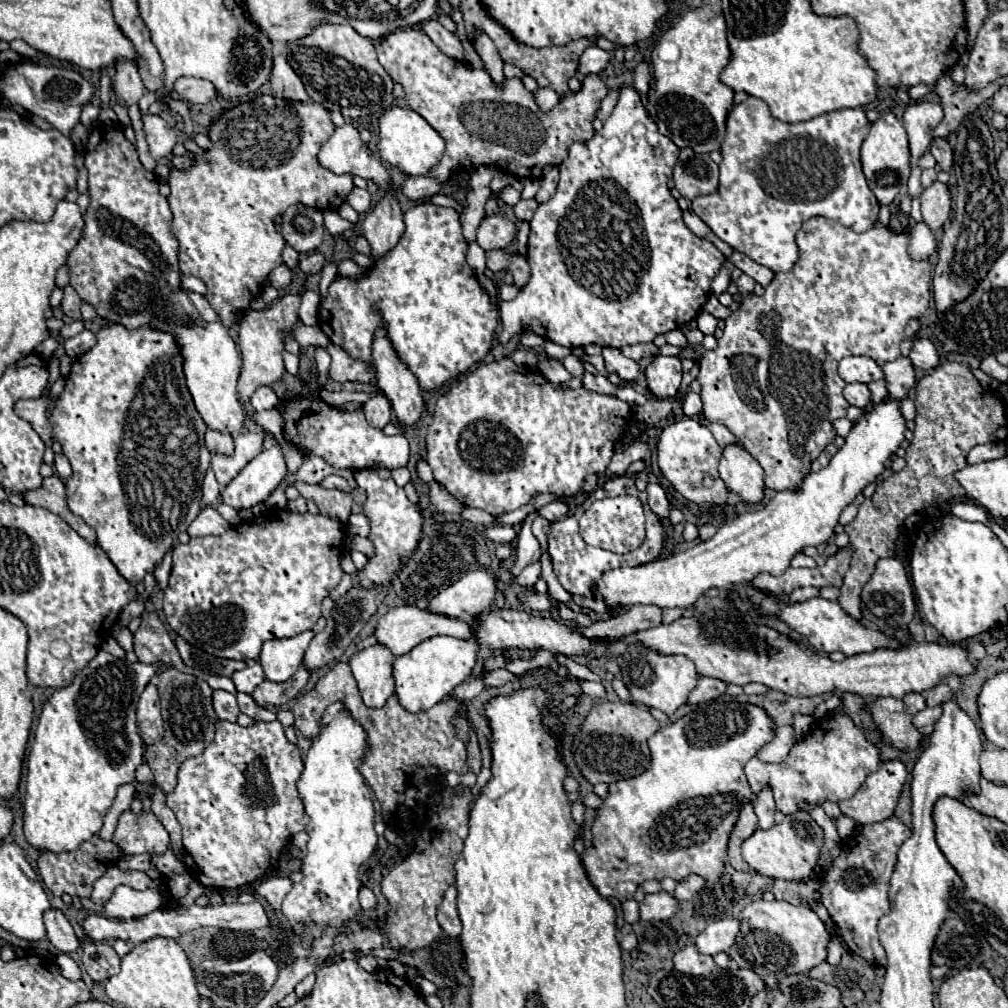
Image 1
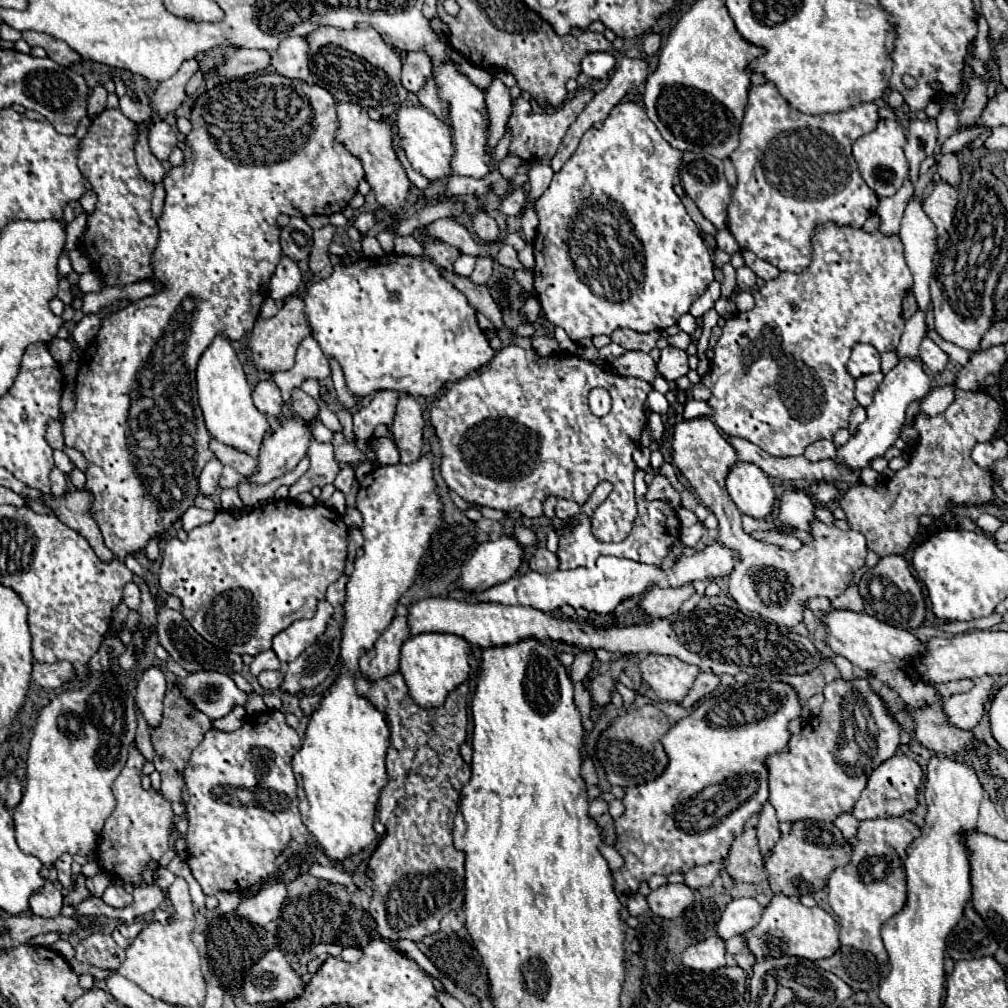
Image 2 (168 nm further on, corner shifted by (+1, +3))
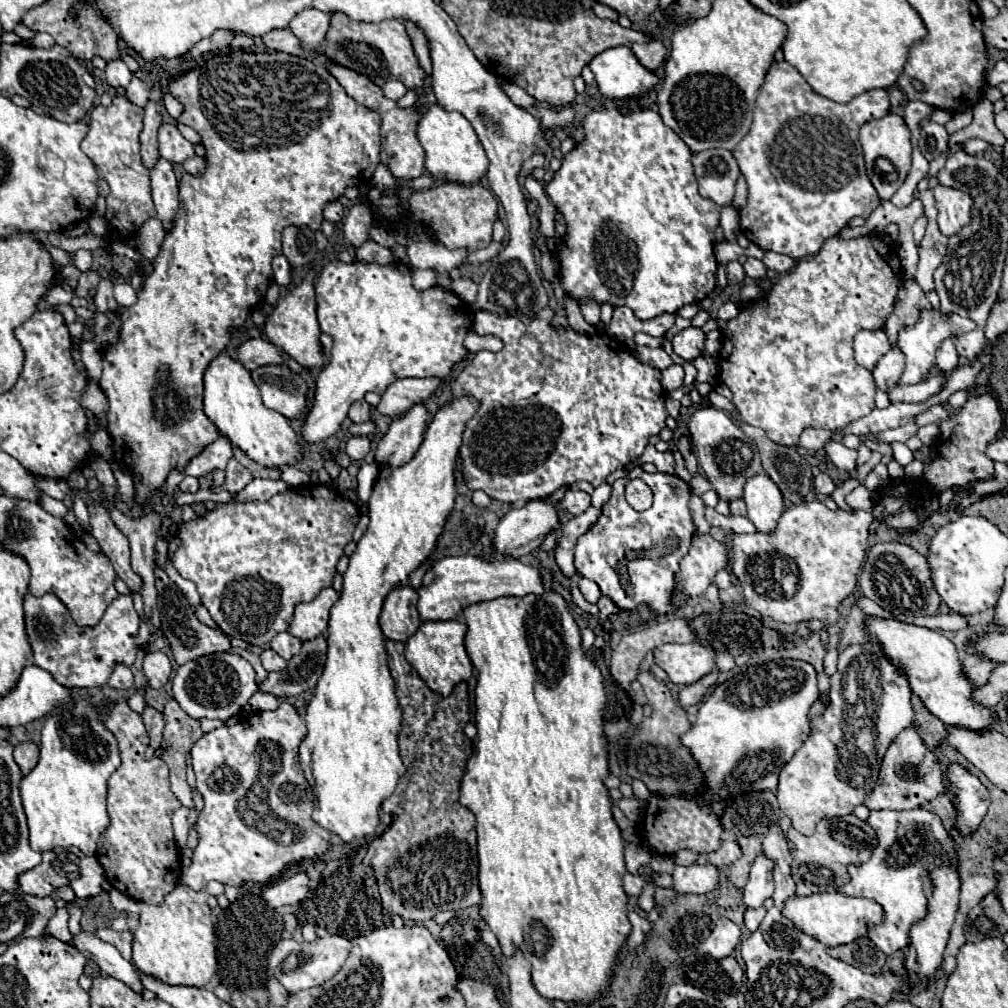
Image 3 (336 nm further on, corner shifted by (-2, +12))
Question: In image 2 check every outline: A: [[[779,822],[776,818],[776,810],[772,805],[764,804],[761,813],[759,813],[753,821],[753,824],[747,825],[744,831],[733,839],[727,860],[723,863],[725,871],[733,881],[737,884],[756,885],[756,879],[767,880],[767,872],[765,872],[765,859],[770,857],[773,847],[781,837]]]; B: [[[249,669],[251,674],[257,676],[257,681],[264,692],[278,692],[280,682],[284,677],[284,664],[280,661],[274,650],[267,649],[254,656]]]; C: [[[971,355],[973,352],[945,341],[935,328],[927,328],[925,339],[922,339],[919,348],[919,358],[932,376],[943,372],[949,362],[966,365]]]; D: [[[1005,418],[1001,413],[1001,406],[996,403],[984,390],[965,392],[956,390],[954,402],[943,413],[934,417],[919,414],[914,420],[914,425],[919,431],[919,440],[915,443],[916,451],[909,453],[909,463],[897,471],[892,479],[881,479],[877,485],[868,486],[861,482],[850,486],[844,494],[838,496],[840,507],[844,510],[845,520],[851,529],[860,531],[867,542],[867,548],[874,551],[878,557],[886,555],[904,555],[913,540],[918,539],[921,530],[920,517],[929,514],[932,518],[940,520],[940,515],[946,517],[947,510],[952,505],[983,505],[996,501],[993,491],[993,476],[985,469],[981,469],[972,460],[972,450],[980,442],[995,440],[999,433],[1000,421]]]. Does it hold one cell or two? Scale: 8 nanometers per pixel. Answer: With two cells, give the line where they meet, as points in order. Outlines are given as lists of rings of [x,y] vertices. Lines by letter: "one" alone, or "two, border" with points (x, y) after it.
A: two, border (753, 823), (756, 831), (757, 847), (760, 856), (764, 860)
B: two, border (283, 669), (266, 669), (256, 675)
C: two, border (926, 336), (931, 338), (947, 354), (950, 361)
D: one

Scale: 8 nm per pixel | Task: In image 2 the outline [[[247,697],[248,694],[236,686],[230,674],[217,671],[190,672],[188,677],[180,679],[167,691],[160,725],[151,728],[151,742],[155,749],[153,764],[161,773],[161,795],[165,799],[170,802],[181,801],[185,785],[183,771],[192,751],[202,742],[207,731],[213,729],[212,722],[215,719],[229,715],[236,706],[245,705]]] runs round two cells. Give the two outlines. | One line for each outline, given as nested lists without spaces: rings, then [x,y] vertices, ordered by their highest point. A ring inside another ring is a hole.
[[[217,671],[190,672],[176,686],[188,704],[213,722],[229,715],[236,706],[245,705],[248,697],[236,686],[230,674]]]
[[[176,685],[165,694],[163,715],[160,725],[151,728],[151,742],[155,749],[153,764],[162,776],[161,795],[168,801],[181,801],[182,788],[185,785],[183,771],[185,771],[186,762],[190,760],[192,751],[202,742],[207,731],[213,729],[212,722],[209,717],[197,712],[197,709],[180,696]]]

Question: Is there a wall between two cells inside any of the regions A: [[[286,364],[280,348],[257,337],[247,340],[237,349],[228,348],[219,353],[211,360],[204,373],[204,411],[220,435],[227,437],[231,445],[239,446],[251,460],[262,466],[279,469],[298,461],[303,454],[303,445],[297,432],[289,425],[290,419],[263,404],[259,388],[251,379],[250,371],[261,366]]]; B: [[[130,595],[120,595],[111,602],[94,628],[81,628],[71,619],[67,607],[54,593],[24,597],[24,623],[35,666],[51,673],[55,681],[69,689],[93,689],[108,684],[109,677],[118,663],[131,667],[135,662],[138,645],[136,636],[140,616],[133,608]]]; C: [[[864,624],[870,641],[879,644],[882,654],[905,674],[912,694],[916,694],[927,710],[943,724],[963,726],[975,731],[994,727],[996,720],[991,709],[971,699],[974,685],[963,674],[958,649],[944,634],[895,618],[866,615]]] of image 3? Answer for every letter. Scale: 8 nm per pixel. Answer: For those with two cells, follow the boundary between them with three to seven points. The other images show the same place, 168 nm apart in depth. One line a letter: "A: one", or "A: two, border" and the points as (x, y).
A: two, border (226, 351), (238, 360), (250, 370)
B: one
C: one

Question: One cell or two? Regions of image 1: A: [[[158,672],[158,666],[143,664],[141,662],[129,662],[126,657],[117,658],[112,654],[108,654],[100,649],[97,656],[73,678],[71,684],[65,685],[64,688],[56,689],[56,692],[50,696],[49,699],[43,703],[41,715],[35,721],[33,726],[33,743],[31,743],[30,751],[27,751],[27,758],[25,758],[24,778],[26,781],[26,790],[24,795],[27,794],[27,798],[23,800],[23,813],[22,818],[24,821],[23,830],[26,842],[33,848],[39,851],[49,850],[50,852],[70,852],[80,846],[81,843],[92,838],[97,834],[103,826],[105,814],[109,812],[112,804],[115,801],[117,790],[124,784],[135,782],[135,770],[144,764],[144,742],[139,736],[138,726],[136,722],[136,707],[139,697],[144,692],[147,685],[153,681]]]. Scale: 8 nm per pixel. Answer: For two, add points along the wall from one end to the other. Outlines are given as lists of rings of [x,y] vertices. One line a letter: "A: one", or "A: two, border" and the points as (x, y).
A: one

